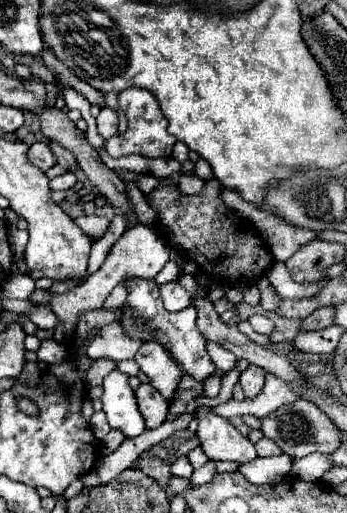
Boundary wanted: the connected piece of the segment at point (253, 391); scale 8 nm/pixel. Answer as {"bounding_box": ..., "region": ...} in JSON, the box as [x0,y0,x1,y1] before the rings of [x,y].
{"bounding_box":[240,365,264,399],"region":[[[250,365],[242,375],[240,381],[242,391],[244,391],[244,399],[254,399],[260,395],[262,387],[264,387],[264,369],[258,369],[254,365]]]}

